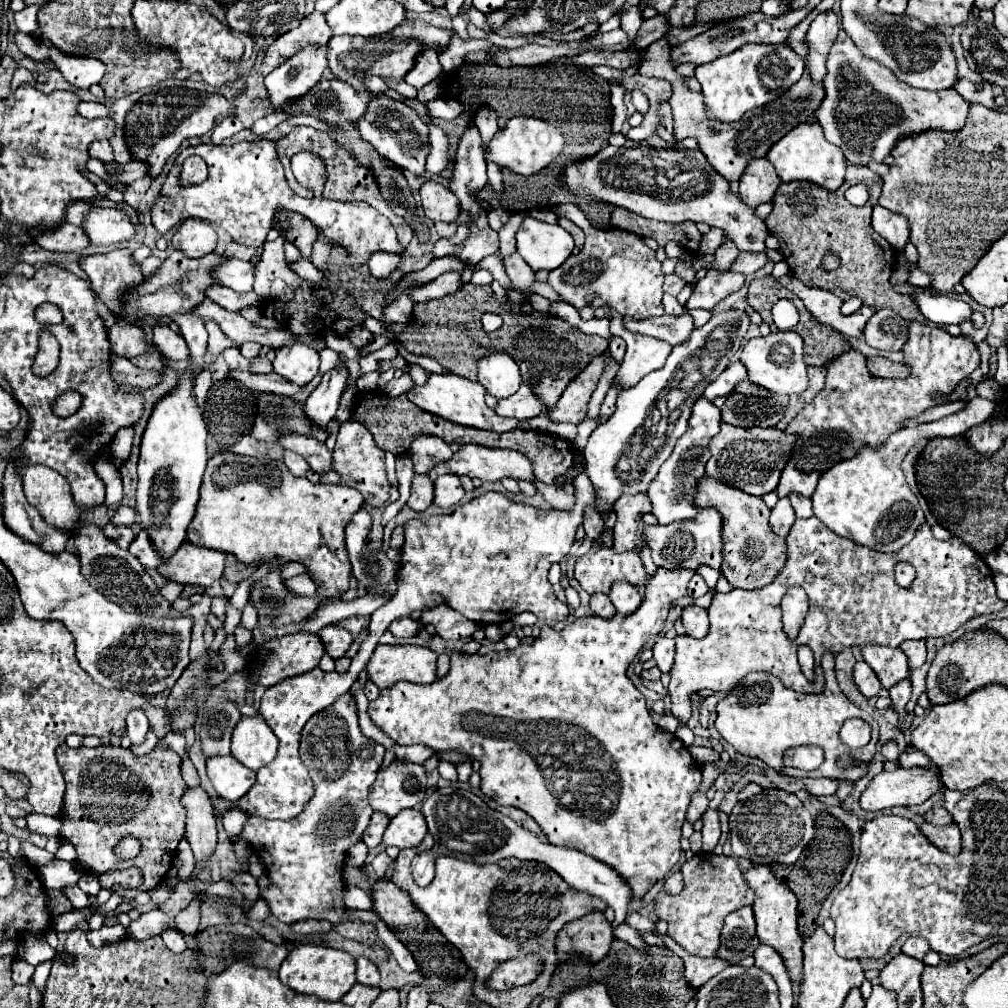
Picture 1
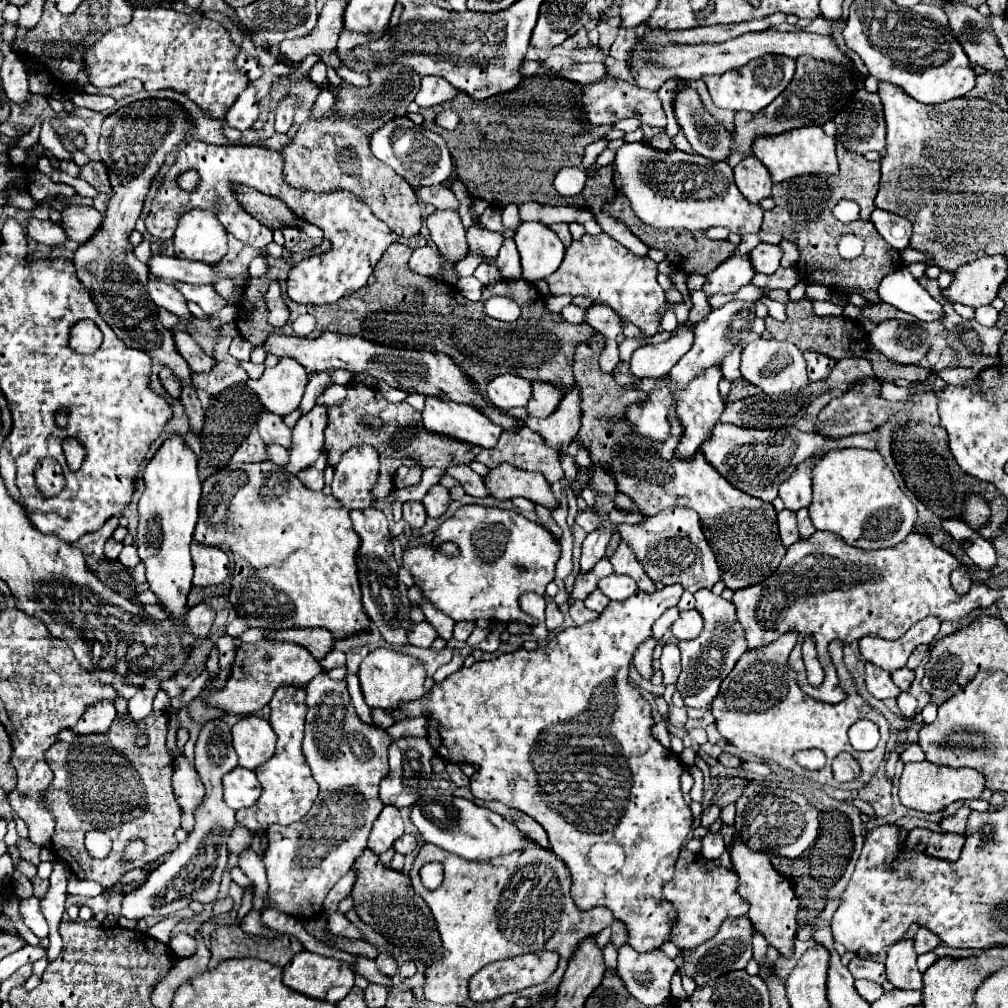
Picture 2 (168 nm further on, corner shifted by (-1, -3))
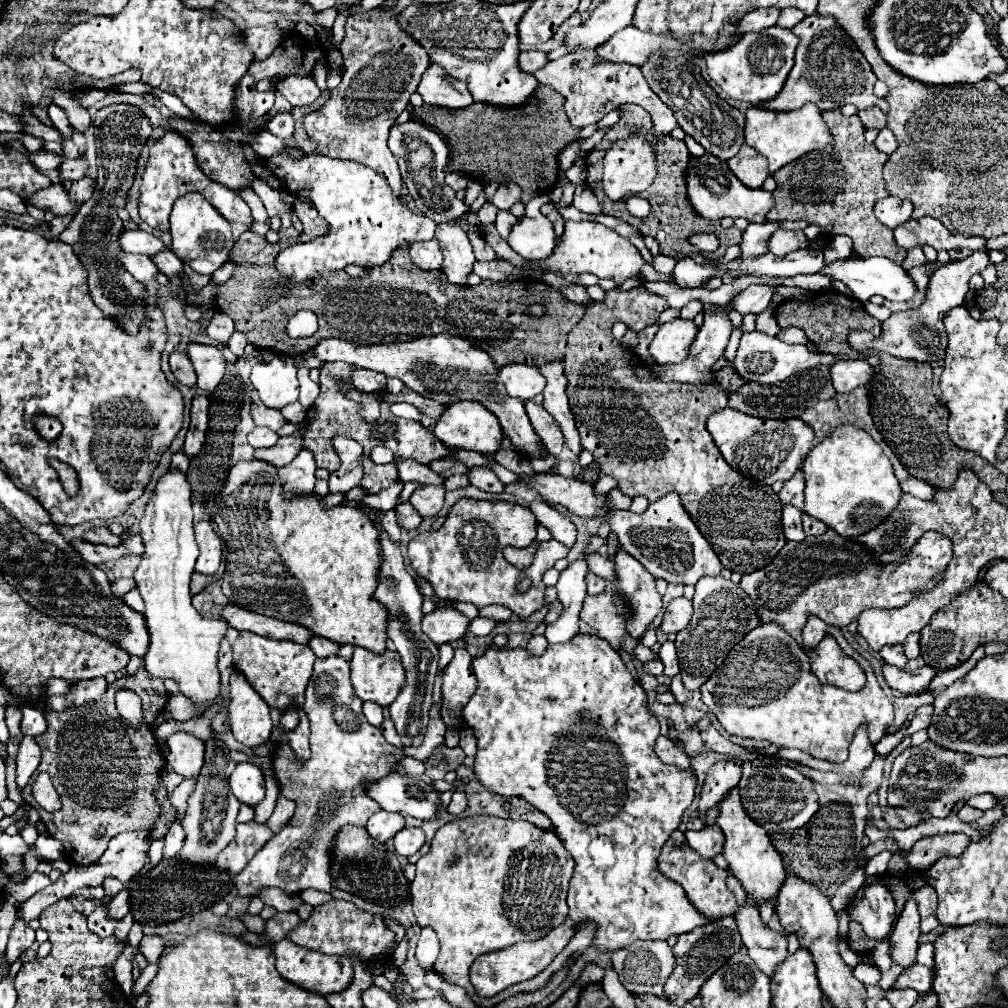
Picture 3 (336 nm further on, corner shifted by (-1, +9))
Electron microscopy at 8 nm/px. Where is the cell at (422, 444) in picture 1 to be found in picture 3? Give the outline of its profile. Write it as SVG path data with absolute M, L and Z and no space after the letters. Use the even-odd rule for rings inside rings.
M472 468L470 470L470 484L486 492L502 492L504 484L490 468Z

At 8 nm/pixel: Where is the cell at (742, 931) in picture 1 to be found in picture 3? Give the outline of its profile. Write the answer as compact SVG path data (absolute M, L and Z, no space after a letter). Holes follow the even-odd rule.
M726 916L726 918L720 918L712 924L706 924L706 926L700 926L692 932L686 932L686 934L680 934L678 936L678 942L676 946L672 948L674 952L674 958L676 958L676 966L674 966L674 972L672 976L666 980L664 984L664 994L666 998L676 1004L676 1006L684 1006L686 1002L694 1000L696 996L700 996L700 988L702 984L732 956L740 950L742 946L742 938L740 938L740 932L736 928L736 922L732 916Z

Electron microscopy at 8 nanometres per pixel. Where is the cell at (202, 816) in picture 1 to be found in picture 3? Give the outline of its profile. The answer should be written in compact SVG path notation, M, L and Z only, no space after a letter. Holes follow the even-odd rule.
M178 730L166 738L168 766L182 778L196 778L204 764L204 742L194 734Z

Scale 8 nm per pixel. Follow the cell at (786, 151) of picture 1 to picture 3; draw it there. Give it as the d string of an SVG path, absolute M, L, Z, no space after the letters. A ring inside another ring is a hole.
M804 104L790 112L770 112L764 106L750 106L746 110L746 144L768 158L772 174L810 150L822 150L830 142L832 134L828 132L816 104Z

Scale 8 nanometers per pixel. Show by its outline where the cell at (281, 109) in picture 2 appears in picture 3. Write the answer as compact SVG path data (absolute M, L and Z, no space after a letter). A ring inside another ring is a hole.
M288 112L276 114L276 116L272 116L272 120L266 124L266 128L268 128L270 134L278 136L280 140L288 140L288 138L294 136L294 118L292 118L292 114L288 114Z

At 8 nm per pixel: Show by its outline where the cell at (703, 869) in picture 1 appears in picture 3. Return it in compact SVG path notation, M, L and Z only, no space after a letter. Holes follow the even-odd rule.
M676 830L672 832L672 836L666 840L660 856L658 856L658 868L664 876L668 876L670 880L678 882L688 900L702 912L706 914L708 918L720 918L720 916L732 916L736 912L736 898L734 898L734 892L726 886L726 878L730 876L728 870L722 870L718 868L712 860L704 860L700 858L698 852L694 852L686 838L684 838L684 832Z

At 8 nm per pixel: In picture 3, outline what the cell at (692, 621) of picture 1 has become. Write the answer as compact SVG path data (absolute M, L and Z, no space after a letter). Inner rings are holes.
M674 598L662 616L660 630L664 634L672 634L672 632L676 634L688 626L690 616L692 616L692 602L688 598Z

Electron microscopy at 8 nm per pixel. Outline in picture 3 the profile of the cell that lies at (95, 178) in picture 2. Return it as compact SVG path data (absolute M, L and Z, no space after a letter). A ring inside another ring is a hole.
M76 158L76 160L64 160L62 164L60 164L60 180L62 182L66 182L66 180L70 180L70 182L76 182L76 180L80 180L80 178L84 178L86 176L86 160L84 158Z

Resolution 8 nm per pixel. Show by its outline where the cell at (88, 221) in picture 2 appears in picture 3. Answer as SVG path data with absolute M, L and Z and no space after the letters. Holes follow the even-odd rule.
M50 184L44 188L44 192L36 192L36 196L28 196L24 202L28 206L50 210L54 216L62 216L74 208L74 202L68 198L68 192L62 188L62 184Z

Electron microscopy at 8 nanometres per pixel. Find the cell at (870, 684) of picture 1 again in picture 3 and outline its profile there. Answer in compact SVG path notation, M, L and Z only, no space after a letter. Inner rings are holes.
M882 666L884 678L890 684L890 688L908 694L908 696L918 696L930 690L930 680L938 674L934 668L930 666L922 666L916 670L900 670L896 666Z

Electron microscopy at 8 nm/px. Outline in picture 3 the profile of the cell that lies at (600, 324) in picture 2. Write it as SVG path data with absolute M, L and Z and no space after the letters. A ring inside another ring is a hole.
M568 284L564 288L564 296L574 300L574 302L582 302L582 304L588 304L588 294L586 294L586 288L584 286L578 286L578 284Z

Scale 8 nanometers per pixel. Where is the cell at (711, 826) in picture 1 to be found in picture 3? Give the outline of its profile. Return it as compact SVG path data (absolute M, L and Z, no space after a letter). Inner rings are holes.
M706 826L700 832L686 832L686 840L688 844L692 844L692 848L696 852L700 852L700 856L704 856L704 860L712 860L714 856L722 854L722 846L724 846L724 834L720 830L720 826Z

